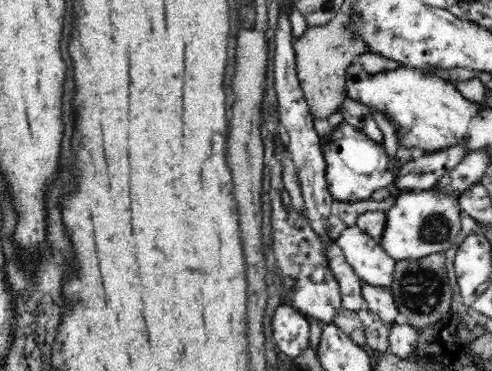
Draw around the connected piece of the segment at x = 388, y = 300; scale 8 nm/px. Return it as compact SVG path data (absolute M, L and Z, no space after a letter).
M362 282L361 290L367 303L366 308L377 317L380 317L384 324L392 327L396 321L399 321L399 311L390 288Z

